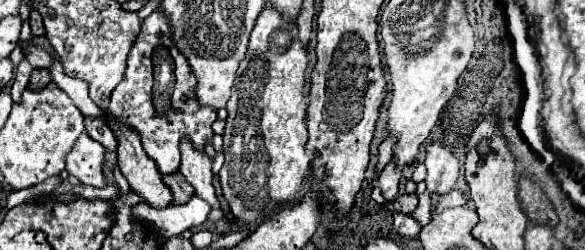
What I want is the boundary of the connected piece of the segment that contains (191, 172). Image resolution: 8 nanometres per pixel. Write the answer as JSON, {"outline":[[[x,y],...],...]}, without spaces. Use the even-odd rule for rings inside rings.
{"outline":[[[183,139],[181,143],[181,175],[195,189],[195,195],[205,199],[213,209],[219,209],[219,199],[213,187],[211,159],[205,153],[193,149],[193,145]]]}

